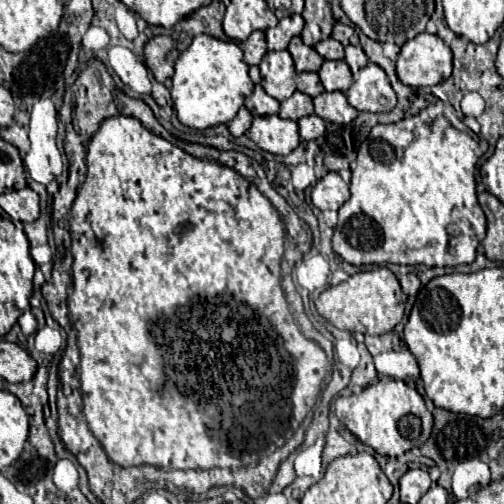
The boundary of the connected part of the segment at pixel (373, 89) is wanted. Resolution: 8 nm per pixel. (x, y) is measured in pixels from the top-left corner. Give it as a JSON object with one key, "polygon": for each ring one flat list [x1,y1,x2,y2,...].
{"polygon":[[372,62,358,70,346,98,360,112,390,112,396,106,396,94,386,72]]}

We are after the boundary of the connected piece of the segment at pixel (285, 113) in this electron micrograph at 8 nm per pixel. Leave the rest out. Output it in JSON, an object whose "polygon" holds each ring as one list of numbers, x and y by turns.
{"polygon":[[294,92,288,100,280,102,280,118,290,118,290,120,300,120,304,116,310,116,314,112,312,106,312,98,302,94,302,92]]}

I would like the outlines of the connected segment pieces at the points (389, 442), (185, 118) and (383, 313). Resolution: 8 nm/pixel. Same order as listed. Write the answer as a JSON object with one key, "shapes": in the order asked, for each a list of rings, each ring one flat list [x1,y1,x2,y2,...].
{"shapes":[[[380,380,378,384,372,384,364,388,360,394,352,396,340,396,334,402,336,418,362,442,372,446,382,456,402,456,406,450,414,448,416,442,410,442,408,438,402,438,398,432,398,420,406,414,420,416,422,424,432,424,432,414,426,410,424,398,416,392,416,388,408,386,402,380]],[[200,34,176,60,176,72,172,76,172,100,178,120,184,126,206,130,216,124,228,124,246,96,250,96,254,84,248,76,248,64,244,64,242,50,236,42,222,42,208,34]],[[376,268,368,272,358,272,338,286,326,288,316,300,316,310,322,318,332,322,338,330,362,332,362,334,384,334,394,330,394,326,404,316,404,302,398,278,388,268]]]}

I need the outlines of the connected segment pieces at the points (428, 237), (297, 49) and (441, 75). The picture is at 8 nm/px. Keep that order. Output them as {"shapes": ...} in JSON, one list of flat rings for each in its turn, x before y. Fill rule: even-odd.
{"shapes":[[[438,100,436,104,430,104,424,108,420,114,404,118,394,124,378,124,370,130,370,136,366,142,362,142,358,150,358,162,356,170,352,172,352,182,350,182,350,198,340,206,338,210,338,224,334,228,334,238,332,238,332,248,336,254,340,254,348,264,362,266,362,264,376,264,376,266,386,266,386,264,424,264,424,266,458,266,458,264,470,264,476,258,476,248,486,236,486,217,482,208,478,206,476,182,474,182,474,170,482,154,488,150,488,142,474,134,458,116,456,110,450,102]],[[294,36,290,40,288,52,294,58,294,66,296,66,296,72,298,74,300,72,318,72,320,66,322,66,322,62,324,62,324,58,314,48,306,46,300,36]],[[422,32,402,46,396,74,406,86,436,86,452,74,452,50,438,36]]]}

